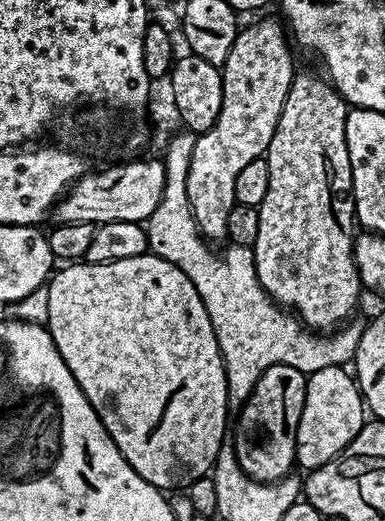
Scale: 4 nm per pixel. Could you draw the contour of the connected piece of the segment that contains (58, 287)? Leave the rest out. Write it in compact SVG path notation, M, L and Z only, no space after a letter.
M148 251L141 255L133 255L133 259L117 259L113 263L64 264L48 280L45 288L49 291L49 315L45 327L51 332L53 343L57 343L57 351L61 351L61 359L65 359L65 367L73 371L73 379L77 379L85 399L89 399L93 411L97 411L105 431L109 431L113 443L117 443L129 467L133 467L133 471L137 471L141 479L164 491L182 490L197 479L208 476L214 470L217 455L225 443L226 437L223 436L226 433L228 436L229 433L227 380L217 335L213 331L213 323L209 323L209 311L205 311L205 303L201 303L201 295L197 295L197 287L189 283L189 275L185 275L185 271L181 271L173 263Z

